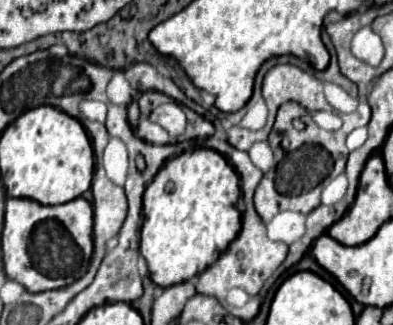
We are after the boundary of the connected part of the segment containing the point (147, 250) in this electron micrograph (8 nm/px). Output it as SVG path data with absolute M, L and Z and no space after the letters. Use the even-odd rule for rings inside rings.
M198 149L194 153L182 153L164 163L154 181L144 193L144 225L140 237L140 253L148 263L150 277L160 287L170 287L200 275L210 267L236 239L242 229L242 213L236 203L240 199L240 177L234 167L214 149Z

